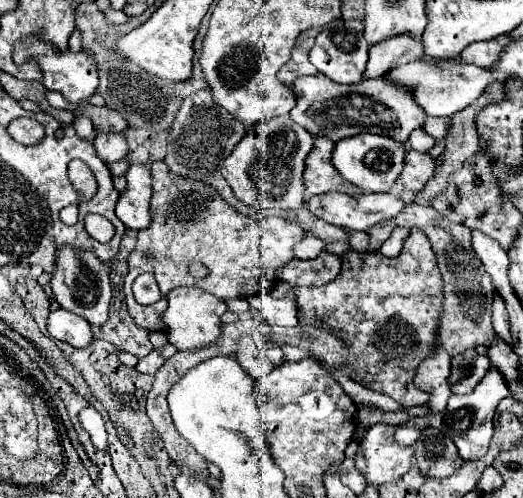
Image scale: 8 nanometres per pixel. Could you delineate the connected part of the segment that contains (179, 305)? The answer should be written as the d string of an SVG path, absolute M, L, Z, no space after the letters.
M182 286L174 288L168 294L168 308L164 310L160 322L162 322L162 332L172 346L178 350L188 350L188 348L200 348L206 344L214 344L214 340L220 336L220 316L226 312L224 300L212 296L210 292L204 292L202 288L194 286Z

